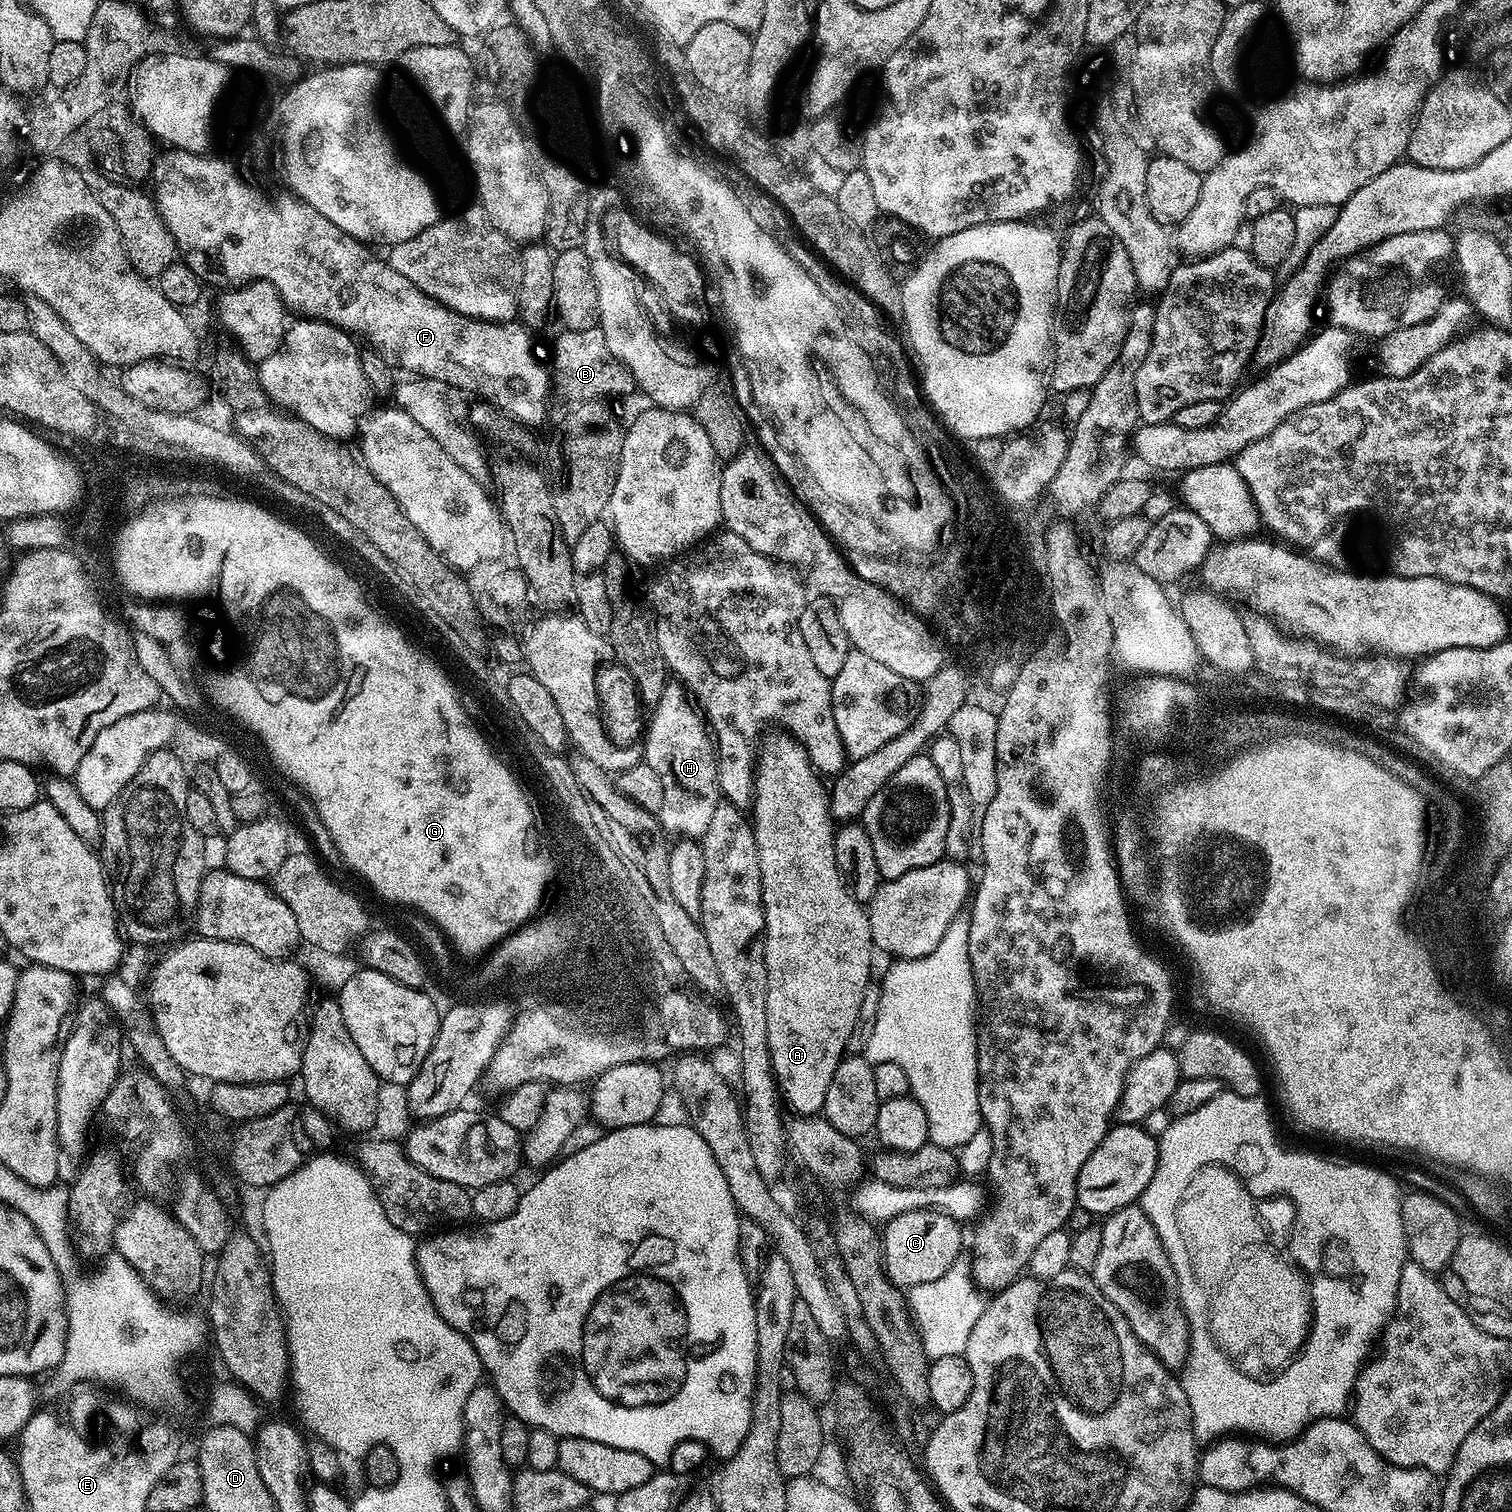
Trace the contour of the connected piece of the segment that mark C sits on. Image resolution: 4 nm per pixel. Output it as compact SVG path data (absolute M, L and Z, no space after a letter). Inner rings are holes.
M911 1211L898 1214L898 1218L887 1221L882 1228L882 1261L884 1274L889 1283L898 1289L907 1290L922 1286L922 1282L934 1282L954 1266L966 1244L966 1236L960 1233L961 1225L954 1219L934 1212Z

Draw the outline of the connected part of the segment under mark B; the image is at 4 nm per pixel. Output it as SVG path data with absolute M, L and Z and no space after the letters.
M599 326L590 330L564 330L552 348L554 372L560 375L560 388L572 402L585 400L607 401L608 396L628 396L636 388L632 371L606 346L606 338Z

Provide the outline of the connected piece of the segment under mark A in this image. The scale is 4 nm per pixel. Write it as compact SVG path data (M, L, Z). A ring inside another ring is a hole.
M794 742L780 744L773 752L768 752L759 759L758 769L754 777L754 803L750 808L752 833L756 835L758 846L758 866L760 867L760 881L762 882L762 902L764 903L763 946L766 974L768 975L768 989L766 990L766 1030L768 1031L768 1045L772 1069L776 1075L776 1084L780 1087L783 1103L796 1111L800 1118L812 1118L823 1113L826 1102L826 1090L830 1090L830 1078L834 1078L834 1070L838 1070L841 1060L848 1052L850 1030L854 1030L854 1022L858 1022L858 1010L862 1010L862 994L866 994L866 986L873 979L872 952L874 945L870 934L870 922L865 905L859 904L844 885L840 876L838 862L834 858L834 819L829 812L829 789L820 785L821 777L812 767L812 759L808 752Z

